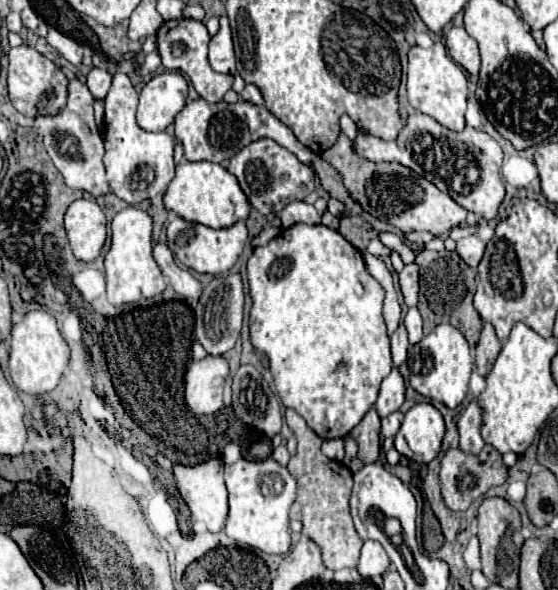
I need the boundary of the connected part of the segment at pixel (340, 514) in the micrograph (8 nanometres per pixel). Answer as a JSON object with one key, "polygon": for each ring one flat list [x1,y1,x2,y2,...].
{"polygon":[[286,409,286,423,298,439,296,455,292,455,288,463,288,471,298,481,298,497,290,509,290,519,302,521,302,535,312,539,322,549,322,561,328,569,336,571,344,567,356,567,362,539,360,535,356,535,348,507,352,471,346,465,328,459,320,451,322,439,306,425,306,421,294,409]]}

